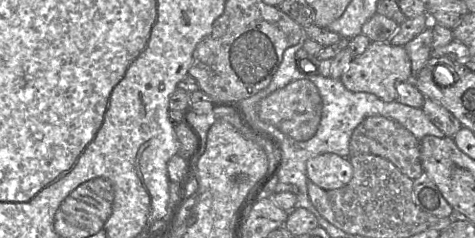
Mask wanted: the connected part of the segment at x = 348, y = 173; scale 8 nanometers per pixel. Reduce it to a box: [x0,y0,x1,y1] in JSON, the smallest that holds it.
[306,153,353,190]

